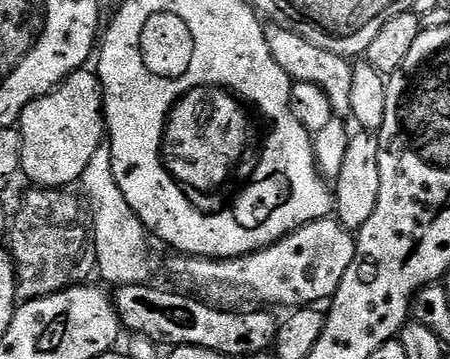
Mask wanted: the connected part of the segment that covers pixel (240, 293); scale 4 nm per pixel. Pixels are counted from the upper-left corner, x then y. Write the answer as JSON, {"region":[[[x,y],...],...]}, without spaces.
{"region":[[[334,216],[322,217],[308,225],[302,225],[287,237],[282,237],[275,245],[267,249],[258,249],[255,253],[246,253],[243,257],[188,257],[172,256],[171,273],[179,285],[194,286],[194,292],[202,300],[216,307],[275,307],[284,305],[287,311],[300,307],[315,307],[335,296],[349,263],[353,263],[355,237],[352,230],[345,228]]]}

